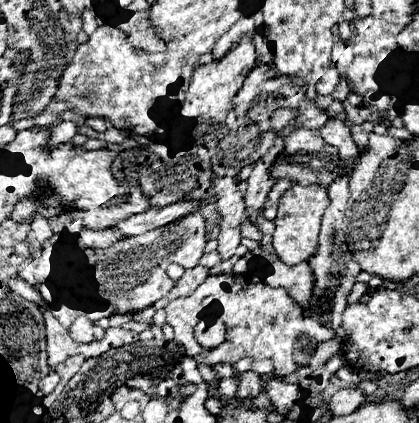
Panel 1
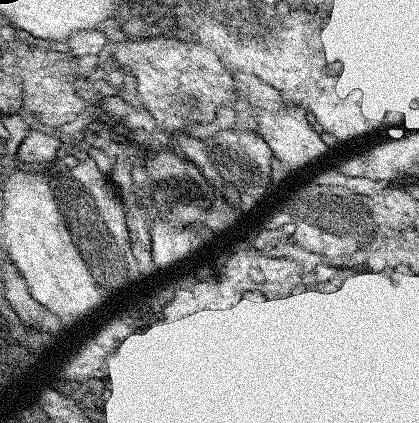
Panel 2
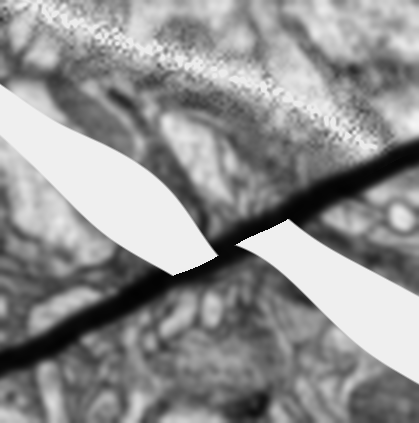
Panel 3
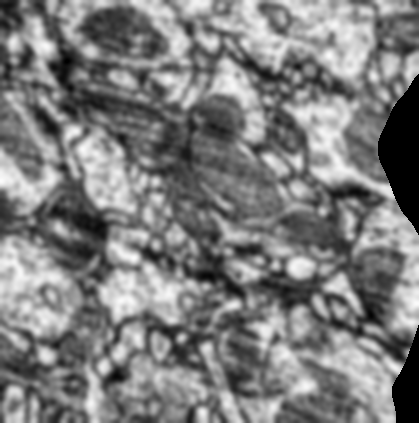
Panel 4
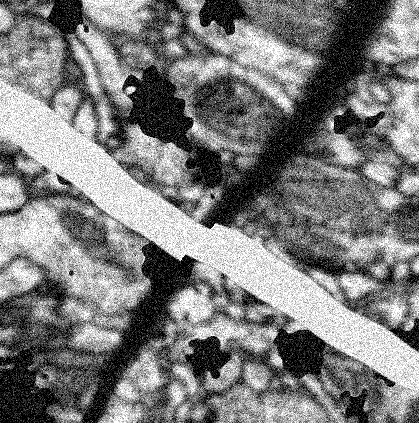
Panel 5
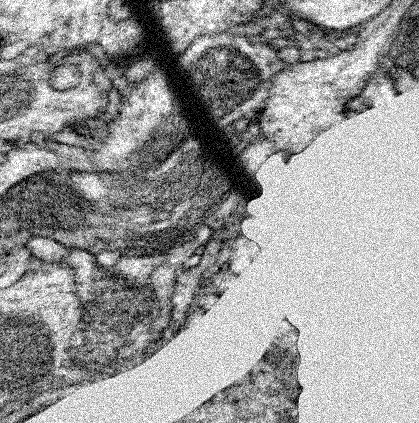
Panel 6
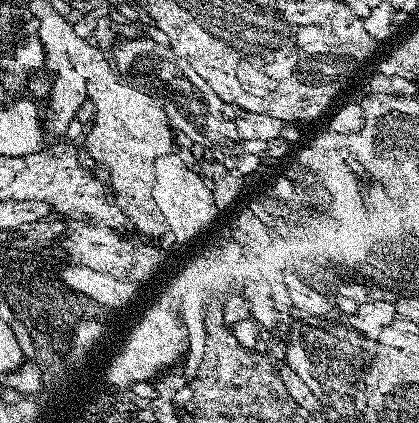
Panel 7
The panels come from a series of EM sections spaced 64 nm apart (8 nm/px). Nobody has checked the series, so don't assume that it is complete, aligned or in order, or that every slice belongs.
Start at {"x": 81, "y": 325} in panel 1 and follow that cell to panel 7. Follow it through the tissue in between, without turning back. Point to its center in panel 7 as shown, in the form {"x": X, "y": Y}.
{"x": 412, "y": 309}

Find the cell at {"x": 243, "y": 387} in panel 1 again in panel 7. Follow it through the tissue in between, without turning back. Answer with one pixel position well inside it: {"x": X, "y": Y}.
{"x": 248, "y": 332}

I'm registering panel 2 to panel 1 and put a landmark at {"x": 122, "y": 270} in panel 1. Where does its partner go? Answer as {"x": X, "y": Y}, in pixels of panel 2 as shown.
{"x": 341, "y": 215}

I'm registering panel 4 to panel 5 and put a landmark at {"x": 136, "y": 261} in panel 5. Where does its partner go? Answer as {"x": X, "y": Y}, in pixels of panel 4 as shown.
{"x": 38, "y": 149}

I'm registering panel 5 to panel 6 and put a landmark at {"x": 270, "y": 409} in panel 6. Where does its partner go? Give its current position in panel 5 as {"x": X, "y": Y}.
{"x": 222, "y": 407}

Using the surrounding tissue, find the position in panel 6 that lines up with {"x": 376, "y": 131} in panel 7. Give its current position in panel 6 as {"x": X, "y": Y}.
{"x": 35, "y": 87}

